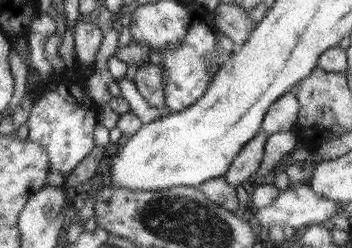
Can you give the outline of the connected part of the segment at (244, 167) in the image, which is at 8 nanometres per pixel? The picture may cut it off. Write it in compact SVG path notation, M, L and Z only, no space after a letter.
M261 129L238 152L232 165L230 165L230 168L223 177L228 185L232 185L234 189L237 189L244 181L247 181L252 175L258 172L268 138L269 134Z

